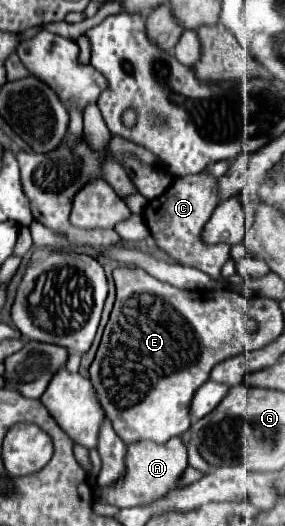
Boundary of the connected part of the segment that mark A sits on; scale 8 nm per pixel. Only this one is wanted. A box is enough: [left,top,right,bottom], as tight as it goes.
[98,437,188,508]

